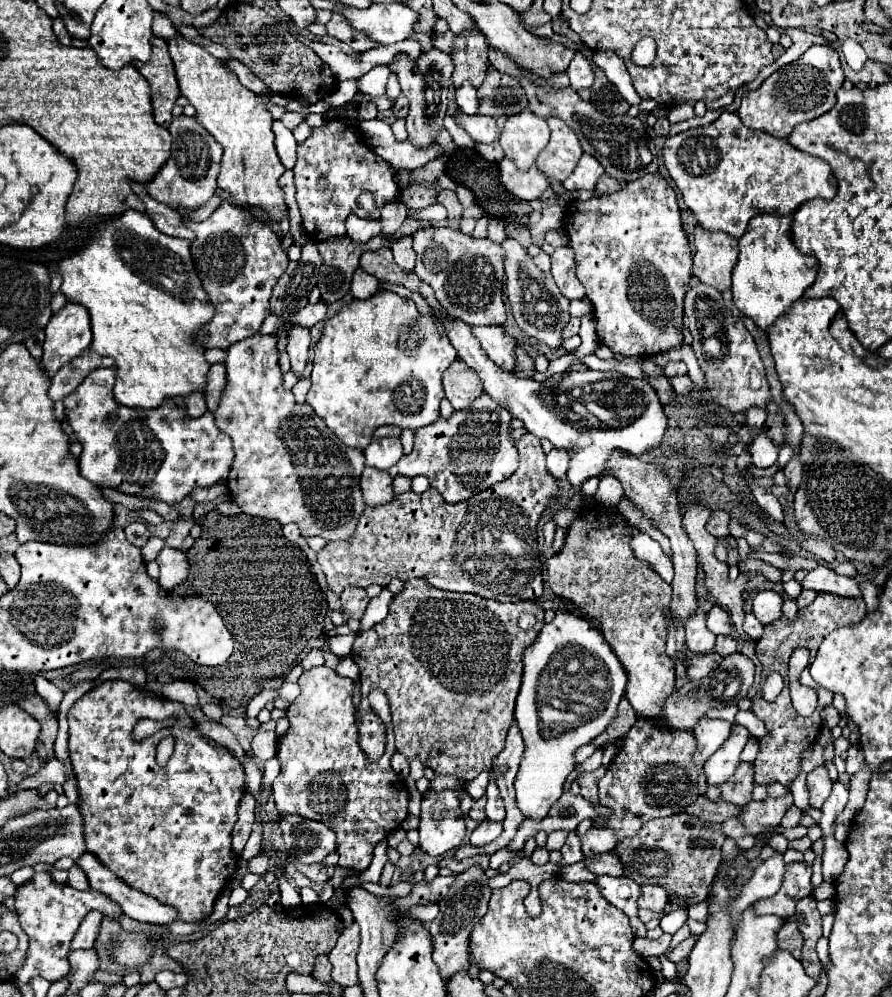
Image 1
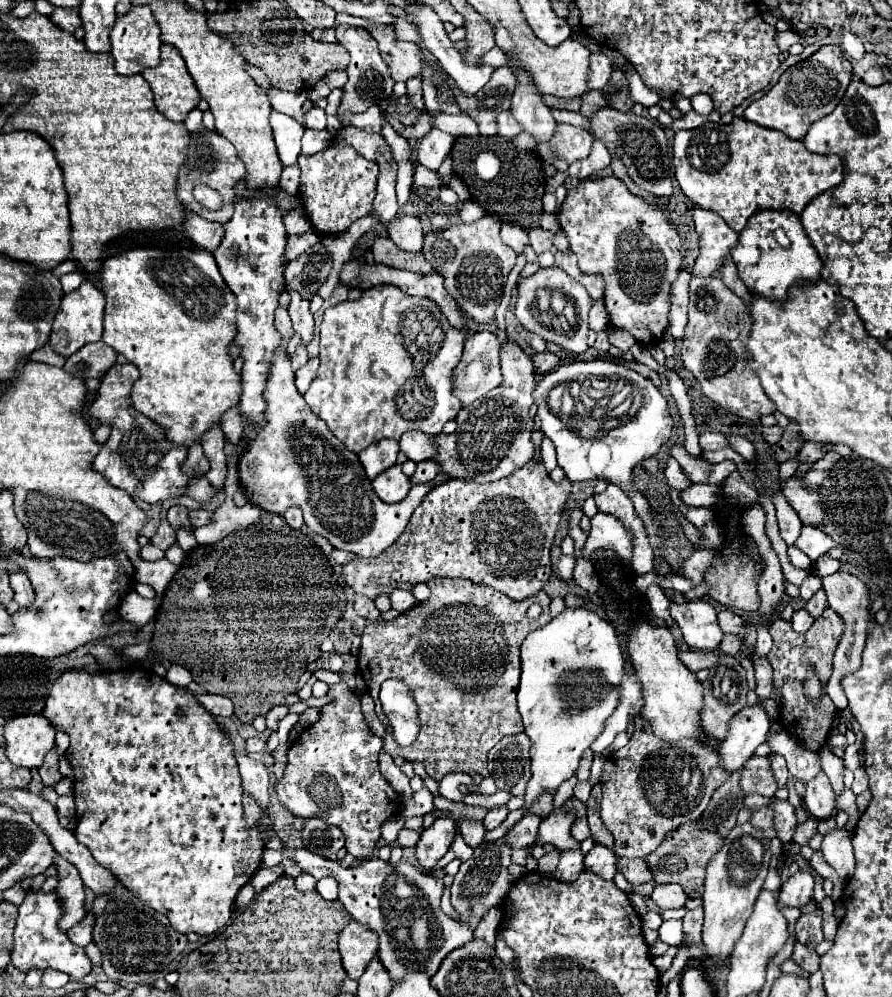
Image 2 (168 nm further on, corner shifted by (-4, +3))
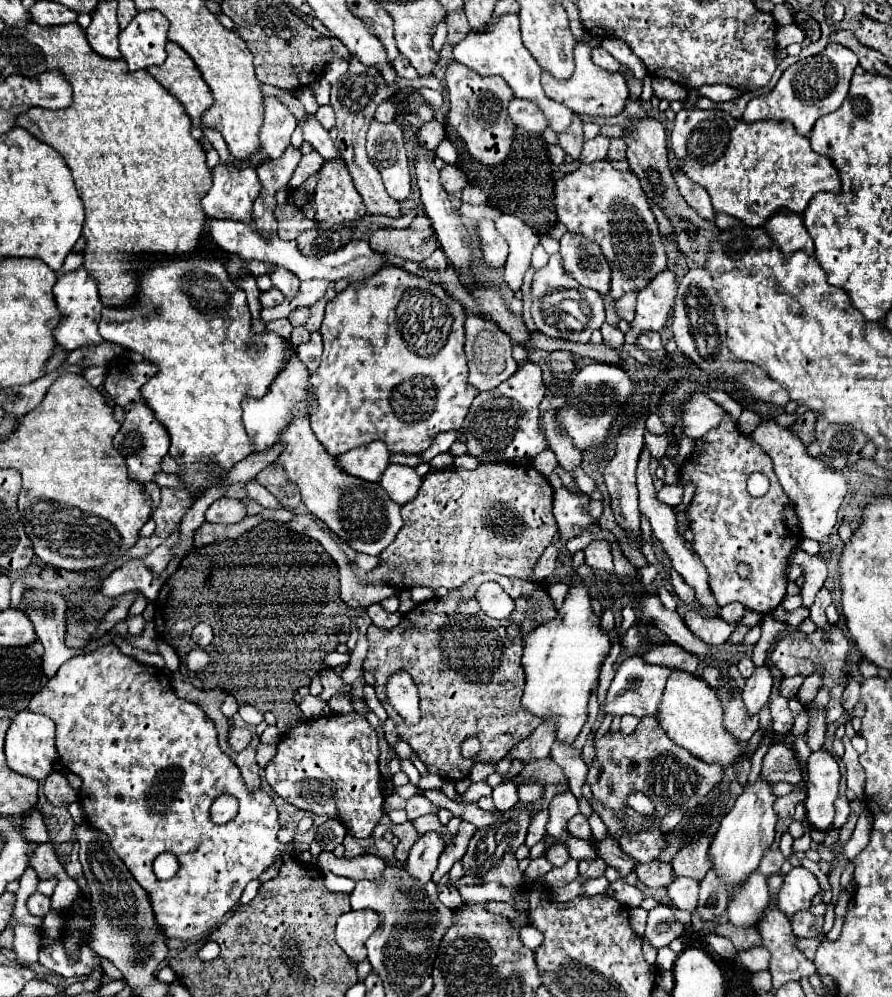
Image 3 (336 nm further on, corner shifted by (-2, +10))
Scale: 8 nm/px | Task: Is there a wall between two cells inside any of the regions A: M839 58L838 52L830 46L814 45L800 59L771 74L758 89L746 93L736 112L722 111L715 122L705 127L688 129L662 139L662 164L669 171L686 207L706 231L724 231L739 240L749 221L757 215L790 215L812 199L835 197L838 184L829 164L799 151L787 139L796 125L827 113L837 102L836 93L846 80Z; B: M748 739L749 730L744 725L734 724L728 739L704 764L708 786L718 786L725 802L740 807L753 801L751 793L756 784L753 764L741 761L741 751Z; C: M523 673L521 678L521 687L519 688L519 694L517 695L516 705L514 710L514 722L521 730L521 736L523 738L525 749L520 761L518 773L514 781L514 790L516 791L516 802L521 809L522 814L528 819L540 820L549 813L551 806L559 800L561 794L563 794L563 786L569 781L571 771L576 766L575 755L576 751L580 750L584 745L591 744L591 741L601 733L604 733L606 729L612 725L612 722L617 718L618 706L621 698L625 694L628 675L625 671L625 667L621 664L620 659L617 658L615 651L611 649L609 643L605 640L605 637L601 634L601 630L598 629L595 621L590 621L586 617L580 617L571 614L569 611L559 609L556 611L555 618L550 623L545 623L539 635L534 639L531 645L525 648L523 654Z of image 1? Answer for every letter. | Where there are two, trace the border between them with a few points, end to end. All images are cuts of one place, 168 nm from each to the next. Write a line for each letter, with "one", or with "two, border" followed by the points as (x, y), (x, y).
A: two, border (736, 112), (738, 118), (746, 126), (757, 130), (765, 130), (775, 136), (786, 139)
B: two, border (742, 762), (736, 771), (718, 786)
C: one

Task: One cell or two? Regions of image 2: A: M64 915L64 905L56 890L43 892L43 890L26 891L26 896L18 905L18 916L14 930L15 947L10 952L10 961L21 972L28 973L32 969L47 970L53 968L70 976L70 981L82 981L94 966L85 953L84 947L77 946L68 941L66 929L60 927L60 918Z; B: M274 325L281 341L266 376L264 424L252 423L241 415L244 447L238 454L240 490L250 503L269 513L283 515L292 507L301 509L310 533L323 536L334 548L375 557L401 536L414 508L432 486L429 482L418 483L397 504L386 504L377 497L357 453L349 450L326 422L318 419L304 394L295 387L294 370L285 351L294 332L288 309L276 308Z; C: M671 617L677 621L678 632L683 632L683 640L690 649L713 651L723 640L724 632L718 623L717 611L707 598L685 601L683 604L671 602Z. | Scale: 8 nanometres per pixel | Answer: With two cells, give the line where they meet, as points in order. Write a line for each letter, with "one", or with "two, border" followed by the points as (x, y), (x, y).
A: one
B: one
C: one

